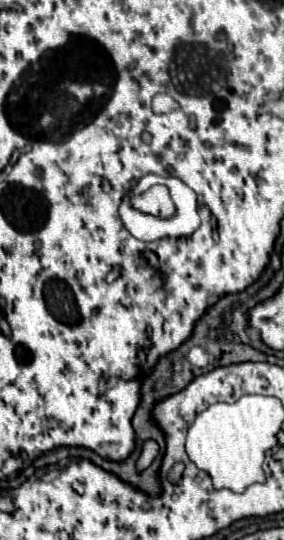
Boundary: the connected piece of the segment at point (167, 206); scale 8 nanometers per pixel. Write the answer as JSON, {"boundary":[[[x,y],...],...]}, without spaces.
{"boundary":[[[157,185],[157,189],[149,189],[137,197],[137,207],[141,213],[149,213],[153,217],[161,217],[161,219],[169,219],[175,215],[175,207],[171,203],[169,191],[163,185]]]}

